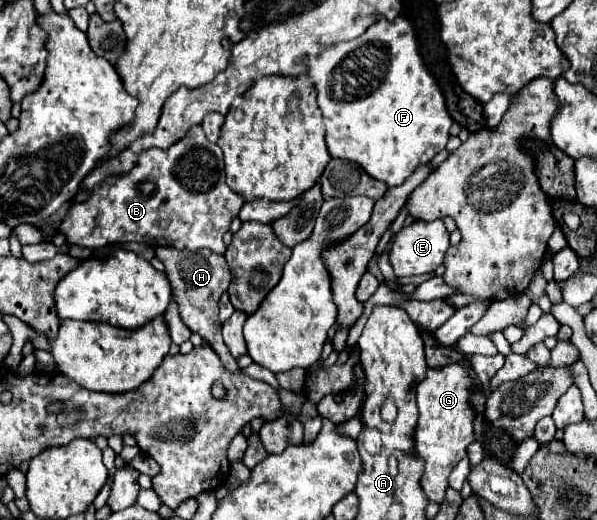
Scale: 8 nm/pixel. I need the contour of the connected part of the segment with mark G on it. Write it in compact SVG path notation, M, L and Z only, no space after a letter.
M460 364L428 368L426 378L416 386L416 402L420 416L414 428L414 456L424 460L424 474L420 478L420 484L428 502L444 502L448 476L454 466L466 456L468 444L474 442L474 408L470 404L470 390L472 380L468 380L468 374Z

